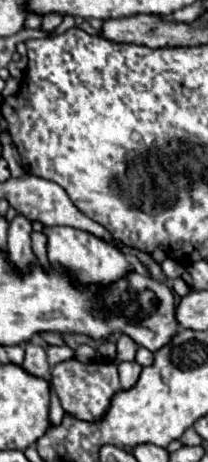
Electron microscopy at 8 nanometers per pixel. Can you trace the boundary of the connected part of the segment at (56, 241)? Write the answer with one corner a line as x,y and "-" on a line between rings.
46,227
44,233
48,235
48,259
52,267
64,267
76,283
84,285
102,285
112,283
114,279
120,279
126,275
126,271
134,269
132,263
122,255
114,245
106,243
104,239
76,229
76,227

